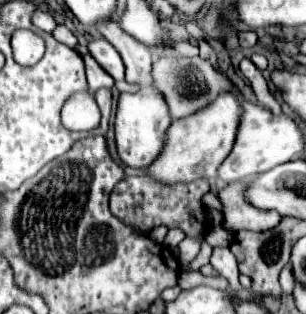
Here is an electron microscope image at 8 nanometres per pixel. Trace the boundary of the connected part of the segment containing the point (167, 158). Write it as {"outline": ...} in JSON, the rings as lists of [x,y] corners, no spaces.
{"outline":[[[220,94],[218,100],[214,100],[204,110],[174,120],[170,130],[166,130],[166,146],[162,148],[162,154],[158,154],[158,160],[154,160],[146,168],[146,174],[150,174],[150,178],[158,178],[160,184],[168,186],[188,184],[198,178],[214,180],[218,166],[224,162],[224,158],[230,154],[234,146],[240,114],[242,108],[238,100],[234,100],[232,94]]]}

